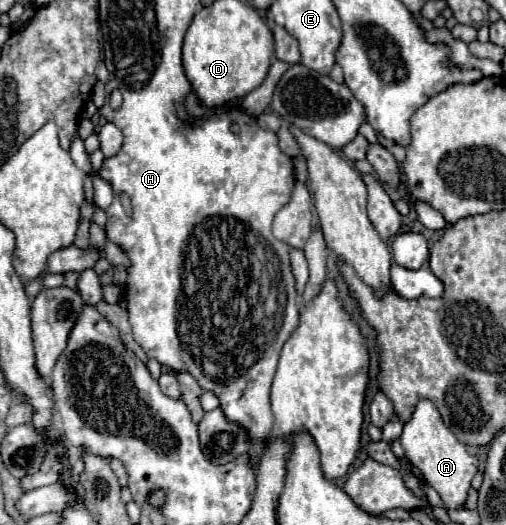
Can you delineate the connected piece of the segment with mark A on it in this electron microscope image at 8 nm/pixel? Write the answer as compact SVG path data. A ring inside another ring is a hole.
M420 399L416 403L412 417L404 423L400 443L404 447L408 461L414 463L422 471L426 483L438 491L444 505L450 509L464 507L464 501L466 501L466 495L470 489L470 481L472 481L474 473L478 471L478 457L468 453L468 447L462 445L460 441L456 441L454 433L448 429L448 425L444 425L444 419L440 417L440 411L436 409L436 405L432 401Z

